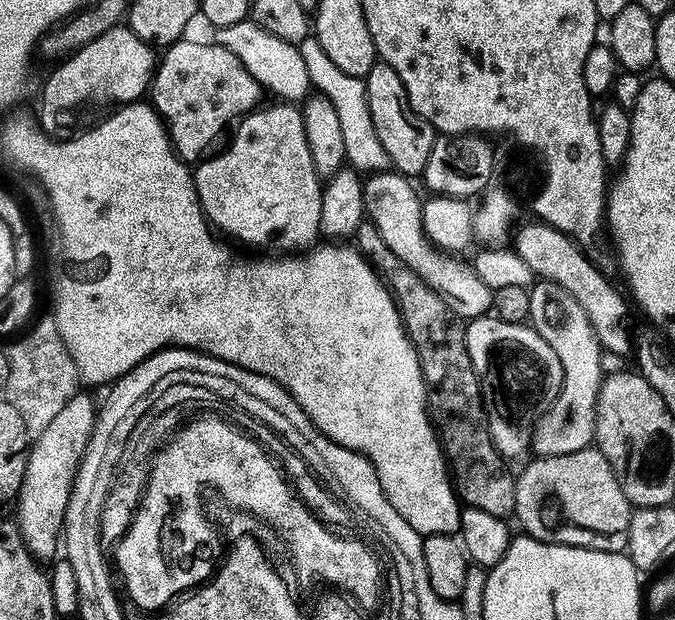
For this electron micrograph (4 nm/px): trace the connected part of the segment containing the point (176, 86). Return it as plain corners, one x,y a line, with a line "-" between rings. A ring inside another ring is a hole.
184,38
177,41
163,53
164,56
161,55
151,84
150,99
152,98
153,102
151,105
164,120
172,142
180,140
179,148
202,148
208,152
232,122
234,124
243,119
261,105
264,89
234,52
215,42
204,44
189,40

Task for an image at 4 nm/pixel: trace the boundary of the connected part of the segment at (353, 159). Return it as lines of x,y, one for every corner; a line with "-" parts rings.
309,38
299,46
300,54
305,59
312,87
320,91
332,103
331,111
342,122
343,141
346,146
347,163
360,174
387,173
392,168
390,158
378,139
378,120
370,114
368,101
368,85
363,79
344,74
331,61
330,54
324,49
321,42

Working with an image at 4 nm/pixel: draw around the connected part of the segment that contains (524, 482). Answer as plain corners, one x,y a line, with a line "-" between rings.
589,447
580,453
566,454
562,457
533,459
533,464
518,476
518,506
515,519
527,535
547,544
561,544
571,548
581,548
591,552
623,553
628,546
628,531
634,511
628,501
624,486
612,464
603,452

